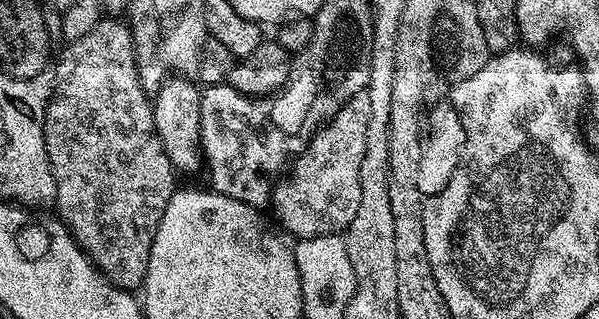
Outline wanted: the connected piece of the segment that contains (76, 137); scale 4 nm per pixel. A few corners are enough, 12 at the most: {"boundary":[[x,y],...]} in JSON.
{"boundary":[[133,32],[64,44],[55,207],[117,287],[145,282],[175,172]]}

